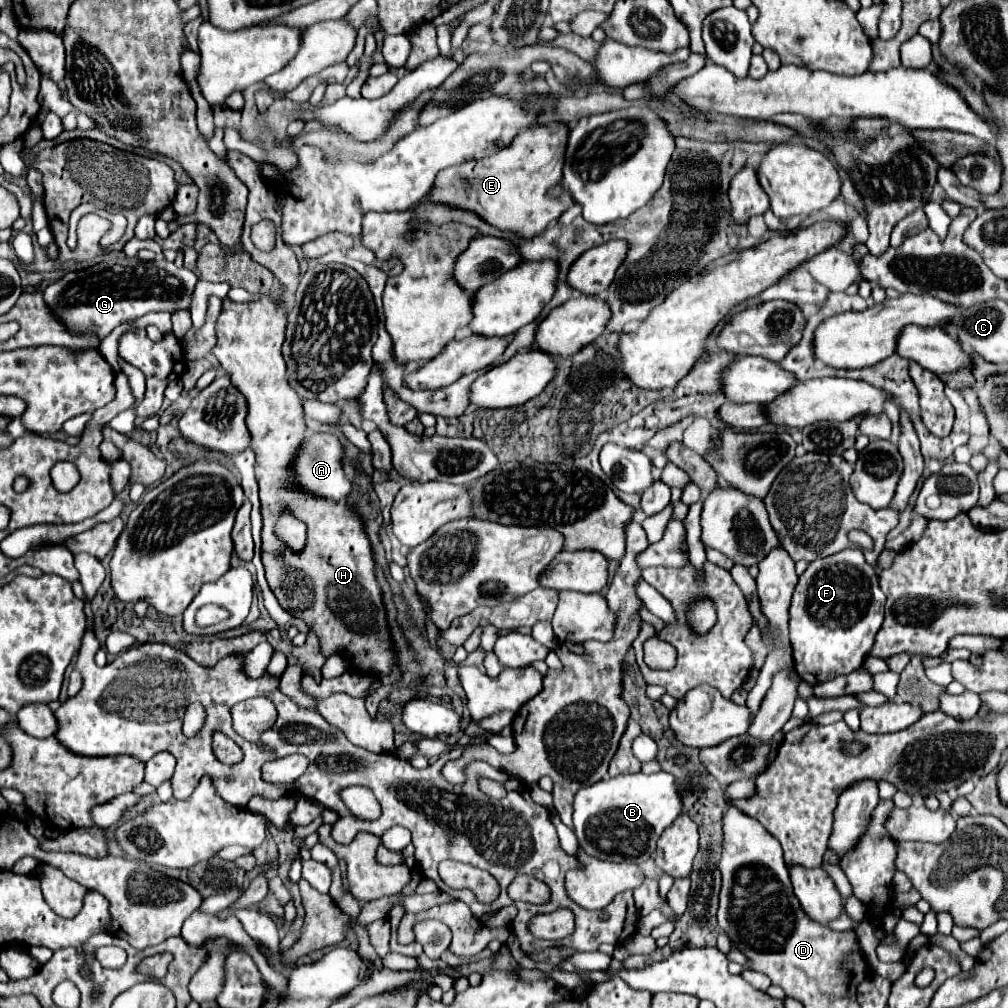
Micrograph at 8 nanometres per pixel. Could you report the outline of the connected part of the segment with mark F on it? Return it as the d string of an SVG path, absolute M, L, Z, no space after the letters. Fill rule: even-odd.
M844 549L830 557L812 561L798 579L790 607L790 641L794 649L794 669L800 679L814 687L818 683L826 683L838 675L848 675L858 669L864 663L884 621L884 603L886 595L878 585L878 575L874 567L866 563L860 549Z

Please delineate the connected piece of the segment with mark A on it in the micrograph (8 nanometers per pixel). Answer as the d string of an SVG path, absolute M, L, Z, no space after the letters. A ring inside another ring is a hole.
M308 433L308 439L296 461L296 471L298 471L298 479L304 483L306 491L322 495L324 499L344 501L348 497L348 493L352 491L352 485L344 477L344 471L342 471L342 445L330 433Z

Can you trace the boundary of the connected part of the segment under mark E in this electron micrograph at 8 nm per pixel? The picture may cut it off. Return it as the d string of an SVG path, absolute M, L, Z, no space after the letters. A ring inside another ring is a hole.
M564 123L532 125L518 133L510 145L502 147L490 157L442 169L424 201L472 211L500 231L518 233L522 239L532 239L574 205L570 197L548 199L548 189L562 179L566 135L568 125Z

